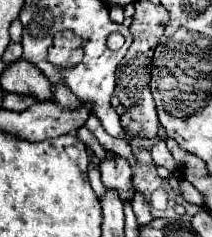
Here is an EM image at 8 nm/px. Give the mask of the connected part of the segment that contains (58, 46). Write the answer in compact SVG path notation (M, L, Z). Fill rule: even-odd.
M69 31L59 33L49 47L49 61L59 67L73 67L83 57L81 39Z

